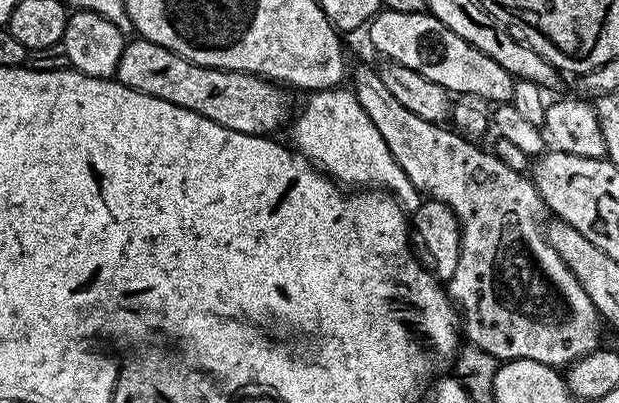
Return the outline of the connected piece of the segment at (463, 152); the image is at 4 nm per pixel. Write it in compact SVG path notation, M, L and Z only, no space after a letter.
M359 65L355 69L354 66L350 70L349 81L352 81L350 84L353 86L357 103L361 103L361 107L365 107L365 115L369 115L369 119L373 119L373 127L377 127L377 132L381 134L381 139L385 139L385 147L389 147L389 151L393 155L395 162L401 167L401 171L405 171L405 175L409 175L415 190L424 198L445 203L457 215L459 230L461 231L461 253L457 259L457 269L453 271L451 280L446 282L445 288L447 296L451 298L458 316L461 318L462 336L470 344L481 347L481 351L489 351L489 355L493 355L500 363L516 361L517 359L533 359L537 363L567 367L570 366L571 362L579 361L600 348L599 325L601 326L601 318L599 312L597 307L593 307L593 299L589 299L589 295L585 295L585 287L581 287L581 283L577 283L577 275L573 275L573 271L569 271L565 259L561 259L561 255L557 255L555 248L547 241L545 216L543 217L545 206L541 195L535 189L534 180L522 172L511 170L501 159L495 157L486 148L485 150L478 149L475 146L477 145L476 142L468 139L462 132L456 131L451 127L443 129L447 127L434 121L417 119L417 115L413 115L413 111L405 111L405 107L401 107L401 103L397 103L397 99L393 99L391 92L385 88L385 83L381 83L378 72L374 68L370 69L367 65Z

